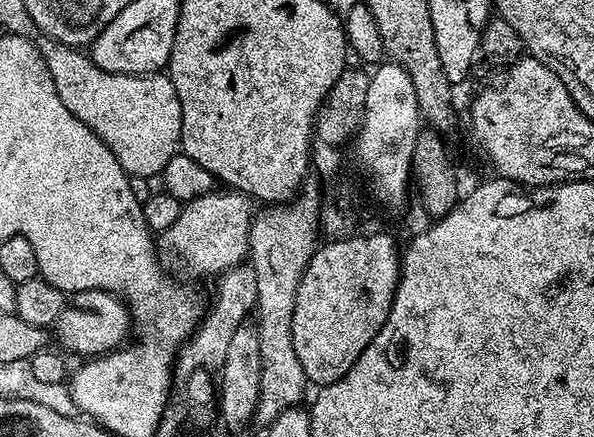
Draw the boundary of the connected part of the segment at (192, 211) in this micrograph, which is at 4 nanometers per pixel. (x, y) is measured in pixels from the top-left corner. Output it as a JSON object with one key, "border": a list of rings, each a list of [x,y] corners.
{"border":[[[220,188],[206,196],[198,196],[183,203],[178,220],[163,231],[162,238],[182,269],[220,276],[239,267],[248,257],[248,237],[254,217],[251,205],[247,194],[231,188]]]}

